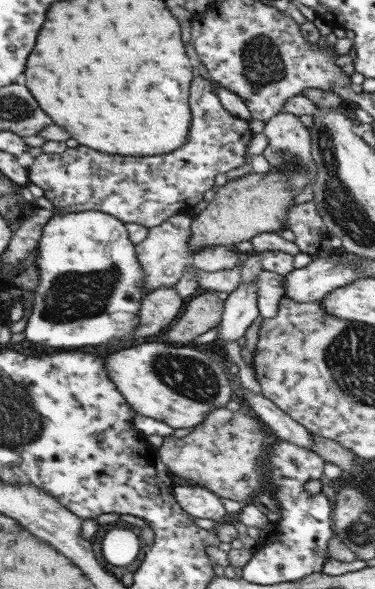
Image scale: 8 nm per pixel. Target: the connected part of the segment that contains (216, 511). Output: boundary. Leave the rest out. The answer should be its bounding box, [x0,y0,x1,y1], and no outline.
[173,484,227,521]

